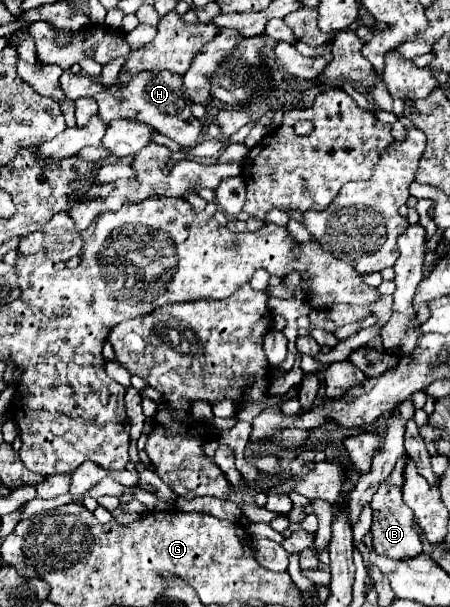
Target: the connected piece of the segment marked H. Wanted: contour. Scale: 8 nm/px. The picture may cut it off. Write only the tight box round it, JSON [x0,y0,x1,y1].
[60,70,202,150]

